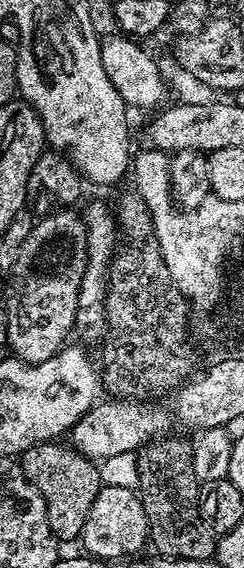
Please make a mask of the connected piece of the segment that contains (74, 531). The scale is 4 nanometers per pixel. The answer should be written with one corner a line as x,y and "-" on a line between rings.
69,444
37,445
20,455
22,470
52,506
50,524
59,538
77,538
86,525
96,495
103,487
99,466

